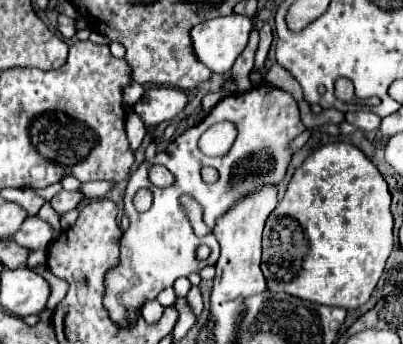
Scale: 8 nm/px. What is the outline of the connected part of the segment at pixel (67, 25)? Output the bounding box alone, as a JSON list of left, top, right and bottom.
[58,16,76,38]

